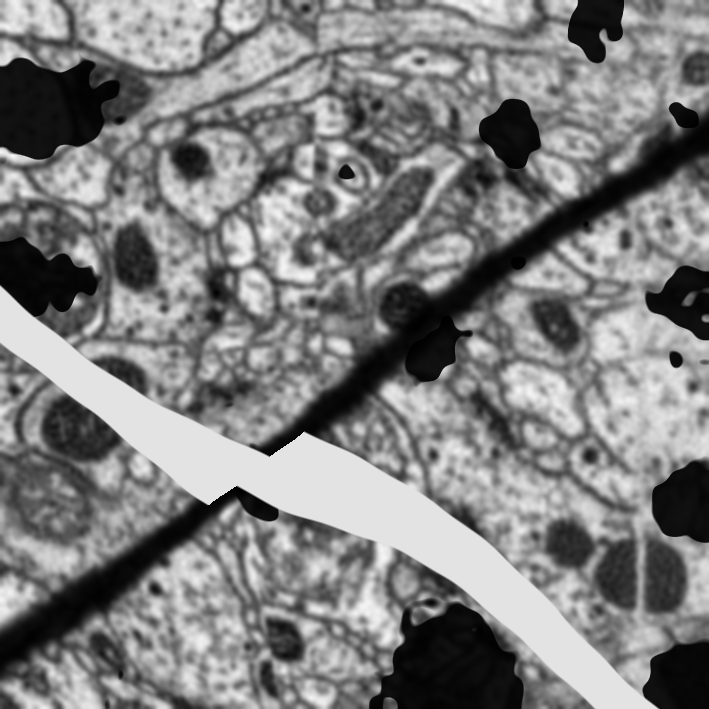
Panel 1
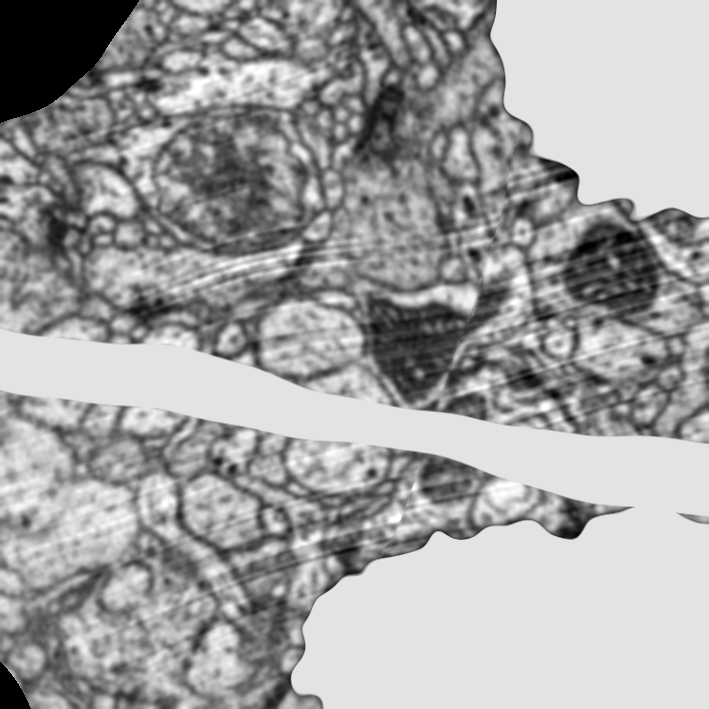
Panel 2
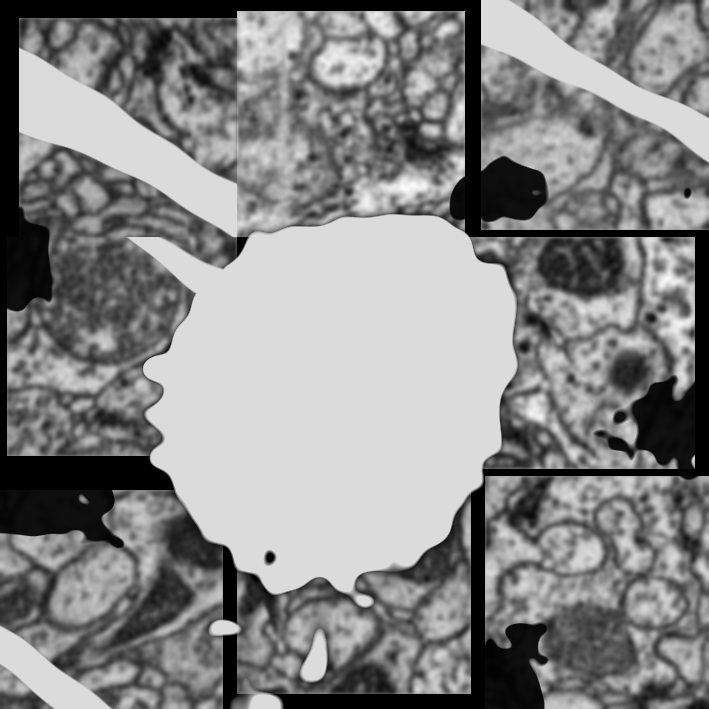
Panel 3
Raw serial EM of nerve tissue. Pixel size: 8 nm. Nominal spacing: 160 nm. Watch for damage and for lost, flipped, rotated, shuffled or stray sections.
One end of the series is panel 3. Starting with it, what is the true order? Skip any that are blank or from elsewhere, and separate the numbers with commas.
3, 2, 1

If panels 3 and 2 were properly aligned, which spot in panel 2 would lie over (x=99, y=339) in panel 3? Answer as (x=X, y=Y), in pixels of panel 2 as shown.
(x=188, y=149)

